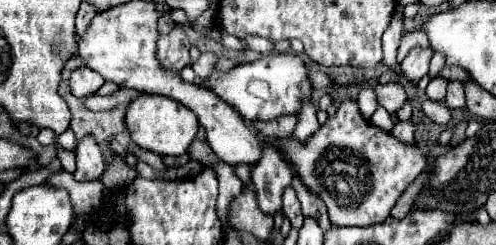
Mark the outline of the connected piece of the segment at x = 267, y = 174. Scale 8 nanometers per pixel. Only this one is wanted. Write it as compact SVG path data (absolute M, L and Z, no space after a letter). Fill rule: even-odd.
M264 146L262 162L252 166L252 182L262 212L274 216L282 212L282 192L290 186L294 174L274 146Z

